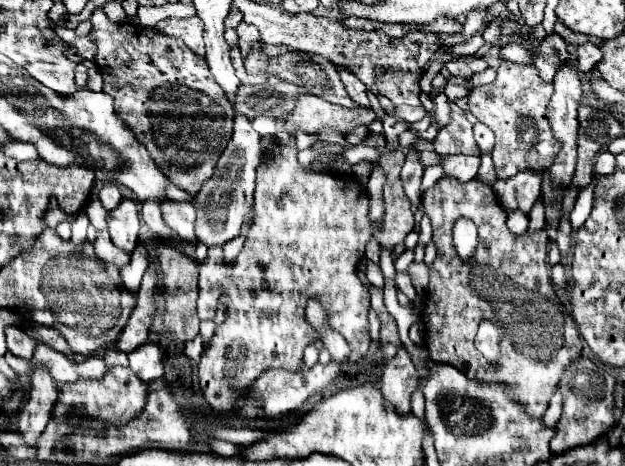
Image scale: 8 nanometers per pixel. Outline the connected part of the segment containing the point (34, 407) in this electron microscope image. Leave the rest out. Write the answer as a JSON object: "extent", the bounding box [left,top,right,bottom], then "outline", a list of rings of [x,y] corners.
{"extent":[17,366,57,446],"outline":[[[37,366],[33,372],[33,390],[29,392],[29,402],[17,414],[17,430],[25,434],[25,444],[35,446],[37,436],[45,430],[51,420],[57,402],[55,380],[47,368]]]}

